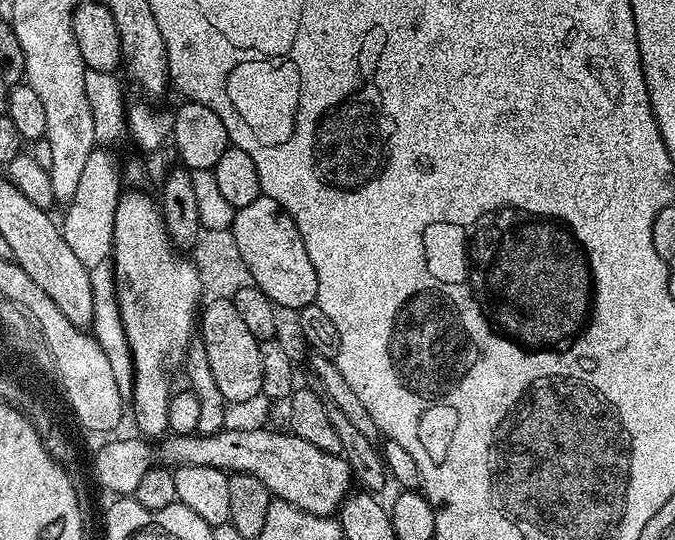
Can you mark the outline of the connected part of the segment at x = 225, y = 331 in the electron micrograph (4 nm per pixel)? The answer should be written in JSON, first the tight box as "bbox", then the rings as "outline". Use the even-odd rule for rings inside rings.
{"bbox":[198,299,262,403],"outline":[[[209,299],[203,305],[198,316],[198,338],[206,346],[206,358],[210,362],[210,370],[214,373],[214,379],[218,382],[218,390],[222,390],[222,398],[228,403],[243,402],[248,398],[262,393],[262,354],[260,353],[260,341],[250,334],[246,327],[246,321],[242,314],[238,314],[238,306],[234,306],[231,299]]]}

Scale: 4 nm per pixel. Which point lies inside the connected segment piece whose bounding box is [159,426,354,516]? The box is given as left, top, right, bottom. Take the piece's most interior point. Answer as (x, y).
(293, 470)

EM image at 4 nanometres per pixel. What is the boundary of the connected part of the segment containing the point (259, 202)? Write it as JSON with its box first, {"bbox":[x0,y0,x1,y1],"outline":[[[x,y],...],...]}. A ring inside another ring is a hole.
{"bbox":[232,194,318,310],"outline":[[[261,194],[250,206],[242,206],[235,209],[232,234],[237,240],[238,251],[242,261],[252,275],[252,283],[270,298],[277,309],[293,308],[299,310],[316,303],[318,294],[318,274],[314,274],[314,262],[310,262],[310,254],[306,254],[306,246],[290,218],[290,214],[284,211],[283,206],[274,198]]]}

